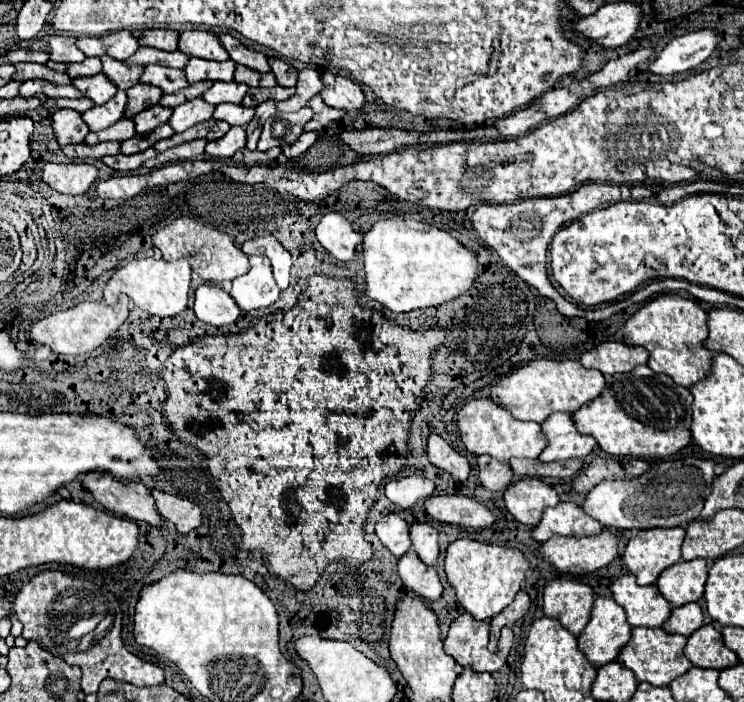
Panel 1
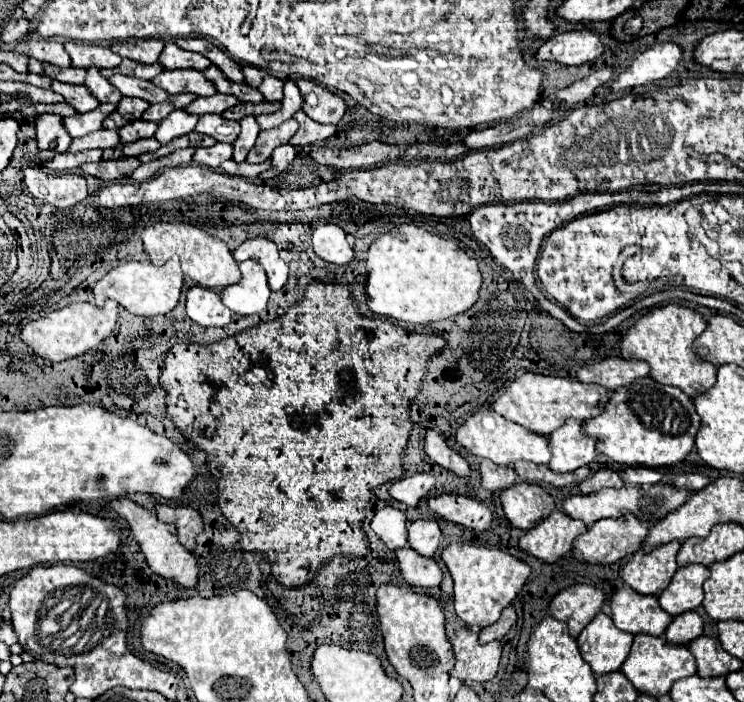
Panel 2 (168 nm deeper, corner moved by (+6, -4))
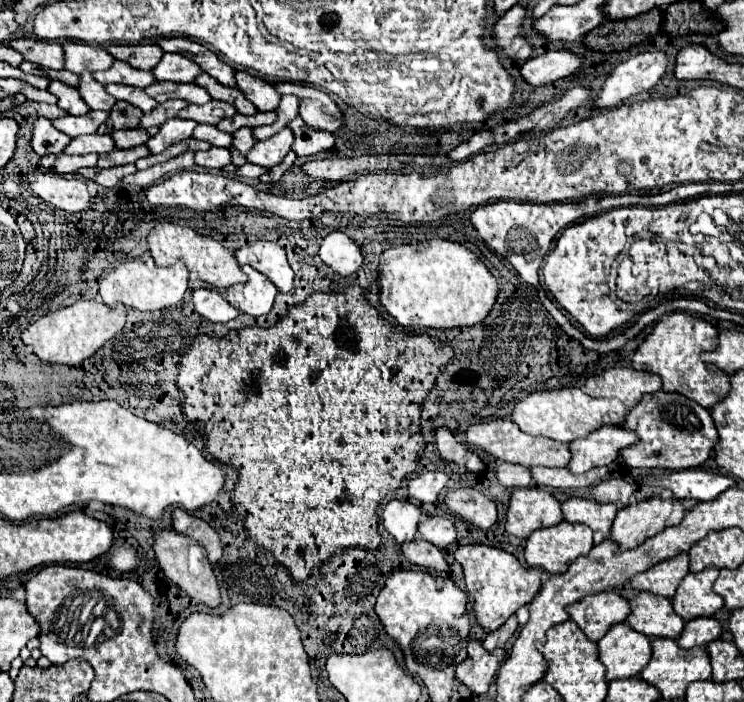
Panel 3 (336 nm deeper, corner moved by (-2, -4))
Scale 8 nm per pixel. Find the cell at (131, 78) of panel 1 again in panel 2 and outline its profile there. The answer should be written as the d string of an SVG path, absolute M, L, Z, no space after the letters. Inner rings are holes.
M90 67L86 71L86 81L84 81L86 89L100 101L100 103L118 103L120 101L120 93L116 93L116 87L110 85L102 75L100 71L96 71L94 67Z

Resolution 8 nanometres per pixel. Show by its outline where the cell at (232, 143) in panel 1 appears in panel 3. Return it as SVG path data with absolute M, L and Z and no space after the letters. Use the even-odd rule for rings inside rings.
M210 147L208 151L198 151L196 153L196 165L204 169L222 169L230 165L230 151L222 147Z

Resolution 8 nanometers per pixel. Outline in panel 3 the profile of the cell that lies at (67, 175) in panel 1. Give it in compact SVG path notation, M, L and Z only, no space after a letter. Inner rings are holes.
M28 171L30 189L48 205L64 211L84 211L90 203L90 193L82 179L50 177L40 171Z

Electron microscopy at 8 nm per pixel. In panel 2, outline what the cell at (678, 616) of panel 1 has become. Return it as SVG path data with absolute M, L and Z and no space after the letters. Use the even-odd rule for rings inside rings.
M686 611L686 613L674 617L674 621L668 625L664 635L670 643L688 645L692 639L700 637L702 633L704 633L702 617L696 611Z

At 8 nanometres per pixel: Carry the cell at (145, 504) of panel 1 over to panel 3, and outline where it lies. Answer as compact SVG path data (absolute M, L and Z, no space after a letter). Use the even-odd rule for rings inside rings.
M166 529L166 531L154 533L152 551L154 551L156 561L158 561L160 569L164 571L164 575L172 583L176 583L186 595L190 595L192 599L196 599L200 603L206 603L208 607L216 607L220 603L220 589L218 589L212 565L206 557L202 545L198 545L196 541L192 541L184 533L176 533L174 529Z

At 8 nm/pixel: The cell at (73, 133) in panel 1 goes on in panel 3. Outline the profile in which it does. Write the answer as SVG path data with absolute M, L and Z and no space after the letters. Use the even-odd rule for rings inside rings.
M38 117L34 123L34 135L32 135L32 149L38 155L48 153L62 153L64 147L70 143L70 137L62 131L56 131L50 119Z

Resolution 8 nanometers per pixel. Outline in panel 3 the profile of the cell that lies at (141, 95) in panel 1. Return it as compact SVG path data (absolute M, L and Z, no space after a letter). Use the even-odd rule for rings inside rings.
M118 101L110 111L110 119L104 125L100 125L98 133L112 133L116 129L136 129L140 125L140 119L140 109L136 109L128 101Z

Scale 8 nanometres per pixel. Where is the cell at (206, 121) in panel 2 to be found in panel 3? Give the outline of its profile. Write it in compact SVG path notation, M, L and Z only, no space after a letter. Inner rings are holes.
M196 125L192 137L210 141L216 147L230 147L232 145L232 133L220 131L216 125Z

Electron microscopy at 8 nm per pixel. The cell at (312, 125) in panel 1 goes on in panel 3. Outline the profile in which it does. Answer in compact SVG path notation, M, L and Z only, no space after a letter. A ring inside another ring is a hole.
M300 117L288 123L288 127L294 131L294 143L292 151L298 155L314 155L320 151L328 151L334 147L334 135L318 129L310 129Z

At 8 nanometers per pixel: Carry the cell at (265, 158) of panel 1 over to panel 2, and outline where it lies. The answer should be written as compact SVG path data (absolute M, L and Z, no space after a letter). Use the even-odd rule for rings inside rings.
M264 161L264 163L258 163L258 165L252 165L252 163L240 163L238 165L238 175L240 177L246 177L246 179L254 179L258 177L262 171L270 169L270 161Z

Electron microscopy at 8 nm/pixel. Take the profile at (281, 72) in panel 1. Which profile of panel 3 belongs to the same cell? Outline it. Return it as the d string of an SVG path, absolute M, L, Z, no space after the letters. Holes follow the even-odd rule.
M236 71L236 83L242 93L256 105L258 111L276 111L282 95L276 93L276 85L268 83L260 77L254 77L246 71Z

